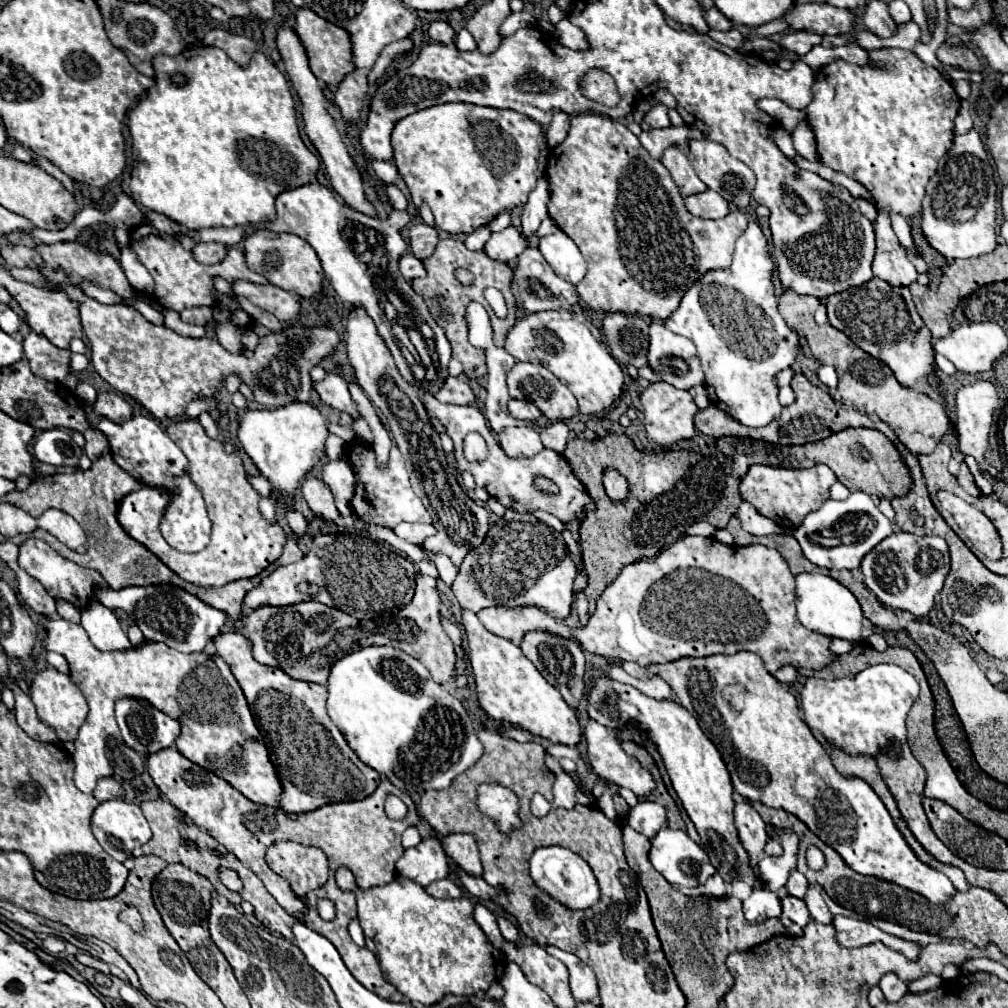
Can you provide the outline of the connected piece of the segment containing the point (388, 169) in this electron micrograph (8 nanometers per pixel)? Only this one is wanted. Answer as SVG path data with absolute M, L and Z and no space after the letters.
M372 162L372 168L374 168L374 174L386 184L396 184L400 180L398 168L390 162Z

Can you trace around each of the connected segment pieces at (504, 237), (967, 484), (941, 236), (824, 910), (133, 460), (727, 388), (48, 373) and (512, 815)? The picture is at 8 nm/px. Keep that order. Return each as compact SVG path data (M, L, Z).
M508 226L500 232L492 232L492 238L486 242L484 250L490 258L494 260L514 260L518 258L526 248L528 248L530 240L524 238L524 234L520 234L520 228L516 226Z
M962 464L960 466L960 474L958 474L958 482L960 482L960 486L970 494L970 492L974 492L976 494L976 484L974 484L974 478L972 478L972 474L970 474L970 468L966 466L966 464Z
M976 130L956 136L952 150L940 158L936 174L922 200L922 232L932 248L946 258L972 258L990 254L998 246L996 234L996 182L990 156Z
M810 886L808 892L806 892L806 896L804 896L804 900L806 900L806 906L808 906L808 910L810 910L810 914L812 914L812 918L816 922L820 922L820 924L832 924L834 914L828 910L826 902L822 900L820 886Z
M138 414L124 424L114 424L102 418L98 430L108 438L114 462L122 470L126 470L140 484L160 488L170 494L170 502L160 522L160 532L164 540L180 552L204 550L204 546L208 546L208 538L212 532L212 520L208 518L206 502L204 496L200 494L200 488L190 478L188 458L184 458L184 452L168 438L164 428L154 418Z
M750 222L746 232L736 240L732 264L726 270L710 270L708 274L700 276L686 290L678 310L664 322L664 326L680 336L690 338L696 344L702 370L706 372L706 392L712 404L716 404L720 410L724 410L744 426L754 428L768 426L774 418L780 416L782 406L778 402L778 388L774 384L774 376L796 362L800 350L800 336L784 322L782 314L778 312L774 294L774 260L770 254L768 240L756 222Z
M30 332L26 338L24 338L24 356L30 360L30 368L32 372L38 376L38 378L44 378L48 382L64 382L64 378L68 376L68 370L70 370L70 356L78 352L78 354L86 354L86 344L82 340L72 340L68 344L68 348L58 348L54 346L44 334L38 334L38 332Z
M496 782L478 786L478 810L494 820L498 830L504 834L512 834L522 826L516 794Z

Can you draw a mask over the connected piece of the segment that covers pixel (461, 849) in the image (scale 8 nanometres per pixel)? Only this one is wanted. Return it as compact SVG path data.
M446 834L440 838L444 852L466 872L474 876L482 876L482 864L478 856L476 840L470 834Z

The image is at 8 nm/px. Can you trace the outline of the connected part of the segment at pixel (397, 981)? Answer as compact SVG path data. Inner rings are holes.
M396 876L390 884L356 890L358 900L358 920L368 938L374 940L378 948L378 960L386 978L412 1002L432 1006L446 994L476 994L486 992L492 982L500 980L506 968L506 956L494 948L480 926L474 922L474 904L468 898L458 900L436 900L422 886L416 886L410 878Z

